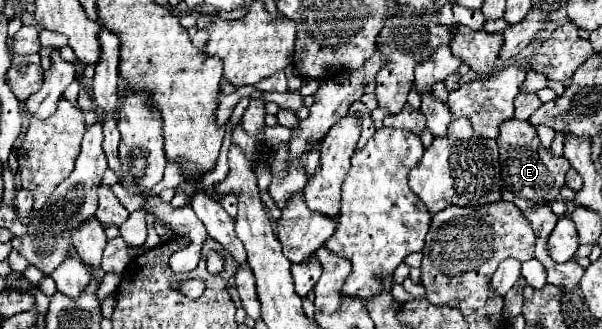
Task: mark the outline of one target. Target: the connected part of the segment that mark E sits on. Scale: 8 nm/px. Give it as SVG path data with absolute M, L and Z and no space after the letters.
M511 117L501 123L499 137L499 161L501 161L501 177L503 177L503 199L515 203L519 209L531 209L535 205L553 203L559 197L559 191L565 185L565 173L569 171L569 161L565 157L555 157L549 149L545 149L537 137L537 129L527 121L519 121Z

